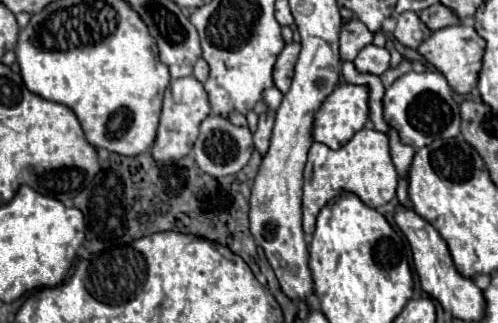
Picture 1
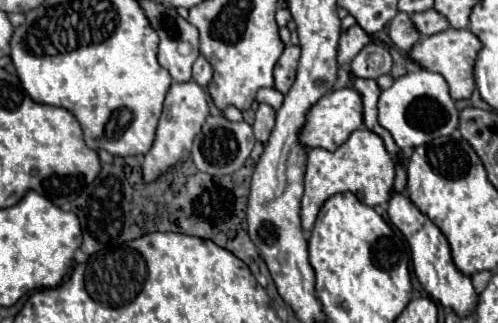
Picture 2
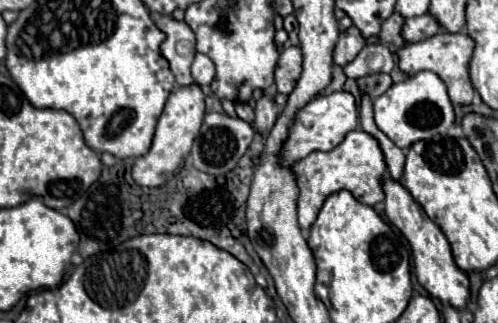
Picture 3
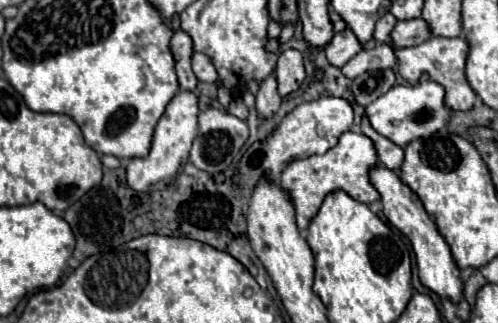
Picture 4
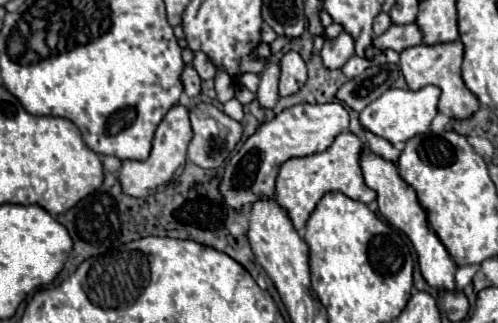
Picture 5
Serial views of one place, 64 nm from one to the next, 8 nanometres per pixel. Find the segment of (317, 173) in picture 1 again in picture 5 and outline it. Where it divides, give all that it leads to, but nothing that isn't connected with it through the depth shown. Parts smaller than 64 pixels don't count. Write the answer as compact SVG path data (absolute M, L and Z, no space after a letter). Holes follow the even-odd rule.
M342 132L328 150L324 150L320 154L310 154L304 158L290 158L288 162L284 162L280 166L280 174L276 178L276 200L280 206L284 206L288 210L288 214L294 222L294 228L298 232L304 230L306 220L310 218L316 204L320 202L320 198L326 192L340 190L346 196L350 196L352 200L358 200L364 204L370 204L372 200L376 200L376 192L366 186L362 168L360 168L360 156L362 156L364 148L366 148L364 142L356 134Z

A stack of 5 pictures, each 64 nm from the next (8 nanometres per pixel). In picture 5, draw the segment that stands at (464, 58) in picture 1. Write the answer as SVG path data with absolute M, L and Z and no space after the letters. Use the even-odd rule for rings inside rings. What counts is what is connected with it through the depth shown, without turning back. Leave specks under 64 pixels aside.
M460 40L454 42L440 42L434 46L418 44L412 48L406 48L400 52L400 70L404 74L404 80L410 90L420 90L428 84L434 84L442 90L440 96L440 112L450 118L468 118L478 110L478 98L466 88L462 80L462 58L464 58L464 46Z

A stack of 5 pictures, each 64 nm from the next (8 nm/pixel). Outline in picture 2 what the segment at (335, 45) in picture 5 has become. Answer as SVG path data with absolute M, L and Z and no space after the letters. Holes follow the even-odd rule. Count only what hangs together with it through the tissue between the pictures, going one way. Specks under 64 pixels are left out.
M358 24L350 26L348 30L342 32L340 36L340 46L338 46L338 64L350 64L352 58L370 42L370 34L366 34Z

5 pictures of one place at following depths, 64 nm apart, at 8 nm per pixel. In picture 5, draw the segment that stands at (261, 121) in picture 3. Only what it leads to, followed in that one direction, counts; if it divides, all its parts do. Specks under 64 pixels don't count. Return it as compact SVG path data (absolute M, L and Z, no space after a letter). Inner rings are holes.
M268 62L268 68L260 76L260 88L256 92L256 100L266 110L270 110L278 104L278 98L280 98L280 94L278 94L278 76L280 76L278 62Z

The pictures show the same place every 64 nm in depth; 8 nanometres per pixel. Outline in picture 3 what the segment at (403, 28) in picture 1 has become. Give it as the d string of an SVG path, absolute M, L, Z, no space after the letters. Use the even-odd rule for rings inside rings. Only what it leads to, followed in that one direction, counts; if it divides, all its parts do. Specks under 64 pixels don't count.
M394 12L384 24L382 24L382 30L380 30L380 40L382 42L388 42L388 44L394 44L396 48L404 48L408 42L402 38L402 24L404 24L404 18Z

